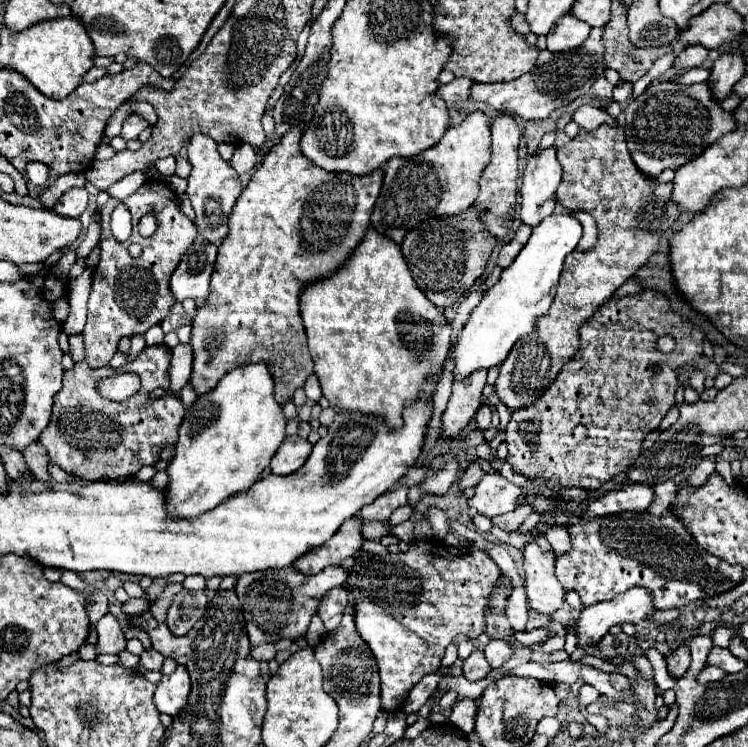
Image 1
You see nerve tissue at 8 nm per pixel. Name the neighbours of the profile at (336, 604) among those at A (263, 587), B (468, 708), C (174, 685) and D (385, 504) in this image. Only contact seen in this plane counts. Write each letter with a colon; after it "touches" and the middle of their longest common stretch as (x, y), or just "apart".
A: touches (324, 594)
B: apart
C: apart
D: apart

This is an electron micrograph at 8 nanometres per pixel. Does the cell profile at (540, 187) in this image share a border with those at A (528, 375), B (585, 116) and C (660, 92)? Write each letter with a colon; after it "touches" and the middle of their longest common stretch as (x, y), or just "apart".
A: touches (561, 175)
B: apart
C: apart

